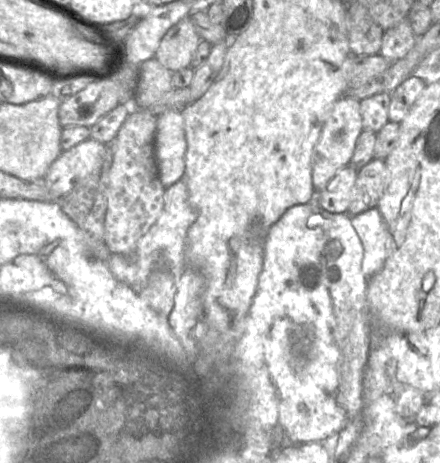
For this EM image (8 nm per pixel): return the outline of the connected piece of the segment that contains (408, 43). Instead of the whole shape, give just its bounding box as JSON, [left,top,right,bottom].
[380,17,417,64]

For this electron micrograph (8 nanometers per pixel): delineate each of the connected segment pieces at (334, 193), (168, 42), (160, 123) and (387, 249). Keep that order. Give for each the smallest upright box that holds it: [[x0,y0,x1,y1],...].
[[318,165,357,213],[154,17,201,71],[155,109,185,189],[350,207,395,278]]

